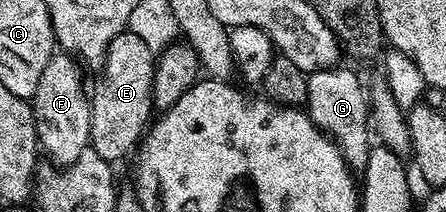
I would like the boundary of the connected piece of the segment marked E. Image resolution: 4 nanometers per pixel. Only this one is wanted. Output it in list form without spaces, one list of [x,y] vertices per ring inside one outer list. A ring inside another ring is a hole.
[[[130,32],[116,36],[109,44],[107,55],[103,57],[102,67],[98,71],[99,83],[95,90],[93,86],[93,93],[90,95],[89,148],[109,163],[118,164],[130,150],[132,153],[138,147],[145,127],[152,121],[151,89],[156,61],[156,51],[151,50],[149,44],[141,40],[141,36]]]

